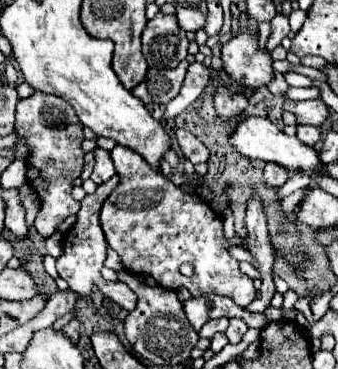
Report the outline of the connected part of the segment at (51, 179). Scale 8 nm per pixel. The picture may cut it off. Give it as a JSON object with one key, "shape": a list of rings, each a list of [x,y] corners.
{"shape":[[[34,91],[32,97],[20,99],[16,105],[16,135],[26,137],[30,145],[30,157],[26,159],[28,165],[28,181],[38,193],[42,201],[42,209],[36,217],[36,231],[42,237],[50,237],[56,231],[56,225],[64,221],[68,215],[76,215],[80,203],[72,199],[72,179],[76,179],[82,171],[84,151],[80,149],[82,143],[82,125],[74,125],[68,121],[68,103],[56,95]]]}

